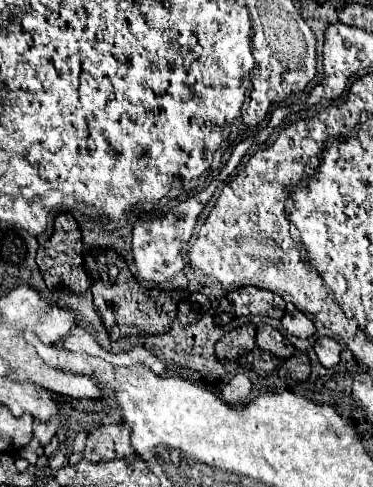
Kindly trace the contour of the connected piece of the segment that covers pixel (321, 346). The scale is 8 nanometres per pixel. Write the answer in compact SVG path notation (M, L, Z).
M318 338L314 342L314 350L318 354L320 364L326 368L332 368L340 362L340 344L334 338Z

